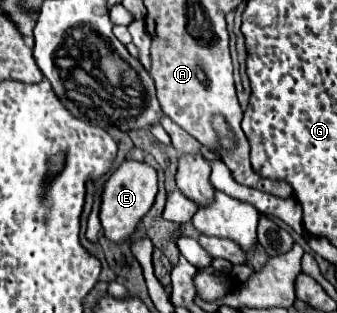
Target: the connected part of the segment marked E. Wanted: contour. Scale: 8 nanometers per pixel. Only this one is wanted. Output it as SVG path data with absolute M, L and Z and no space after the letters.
M126 159L110 175L110 179L104 183L104 191L102 191L100 221L102 221L102 227L104 227L106 237L112 243L126 243L134 235L138 223L144 219L144 215L154 205L156 191L158 191L158 175L156 175L156 169L152 169L146 163L138 163L138 161Z

